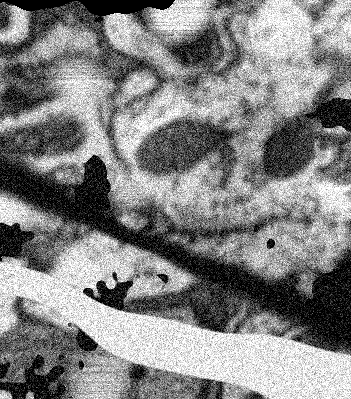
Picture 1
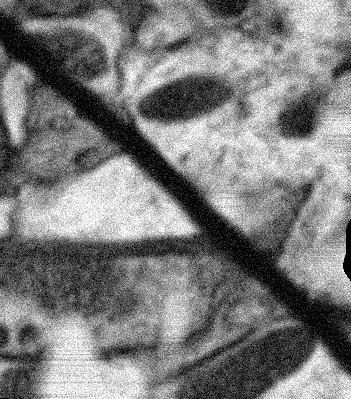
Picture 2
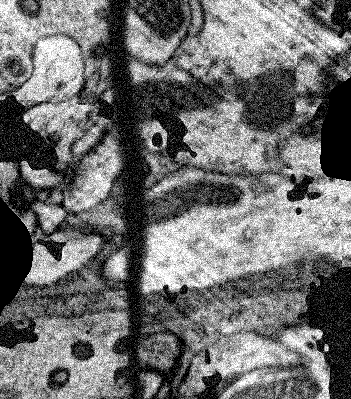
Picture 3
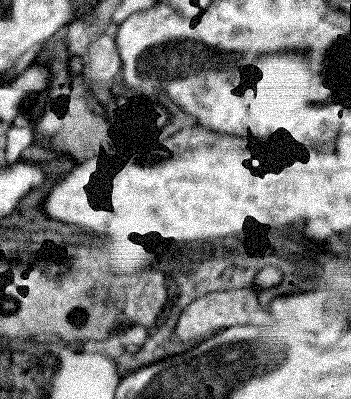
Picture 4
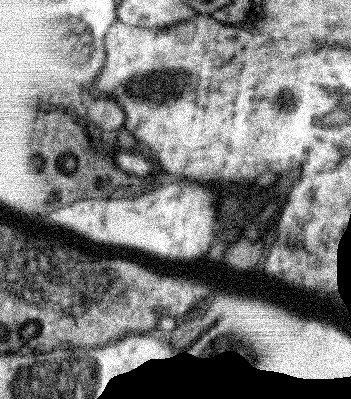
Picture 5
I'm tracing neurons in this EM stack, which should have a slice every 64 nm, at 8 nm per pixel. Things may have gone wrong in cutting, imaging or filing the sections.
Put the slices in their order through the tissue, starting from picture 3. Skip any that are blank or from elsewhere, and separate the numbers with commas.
3, 4, 1, 2, 5

